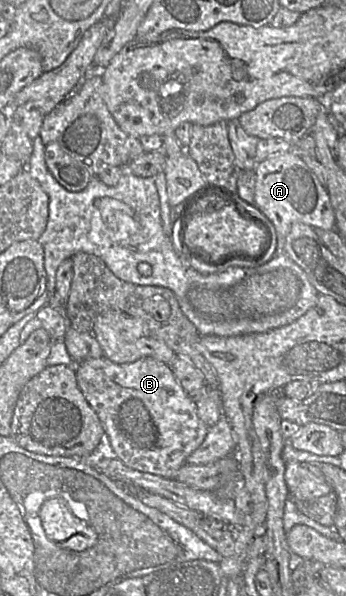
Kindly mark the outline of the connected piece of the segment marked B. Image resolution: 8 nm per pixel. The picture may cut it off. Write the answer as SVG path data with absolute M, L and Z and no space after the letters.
M101 357L79 363L76 376L81 392L103 425L115 458L134 471L176 480L178 471L203 443L210 427L199 418L194 399L177 381L170 366L153 358L117 364Z

